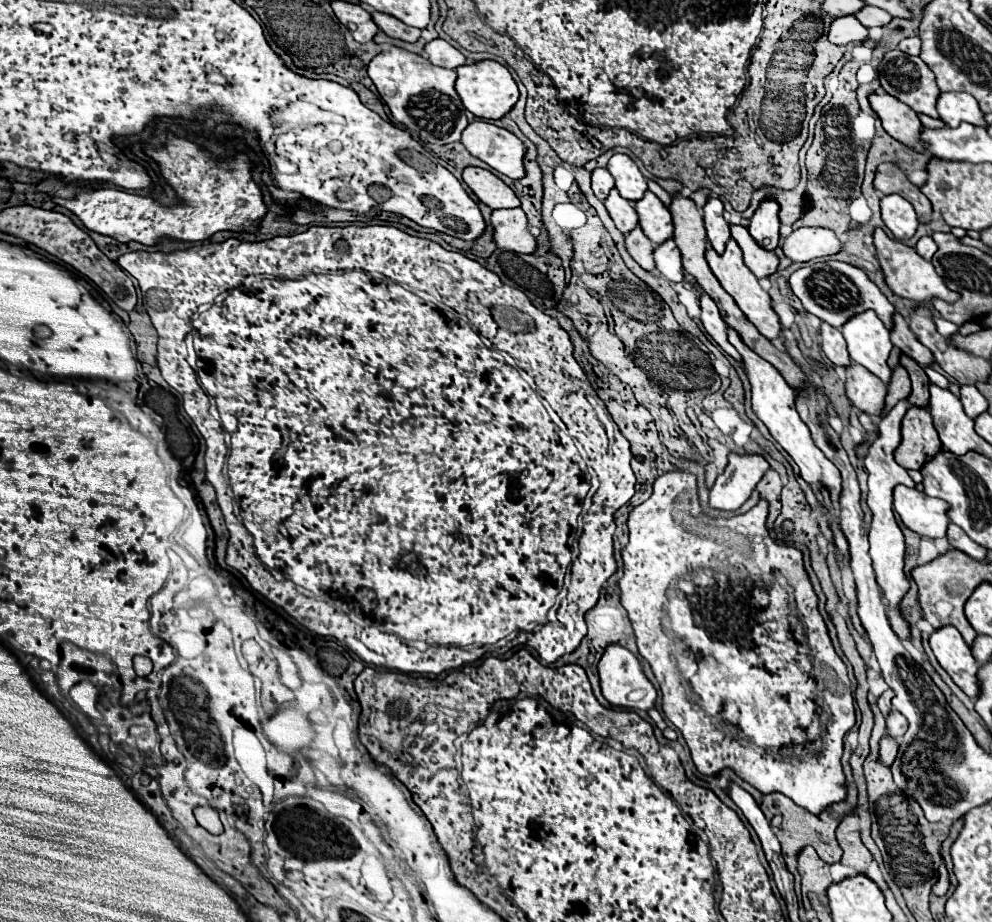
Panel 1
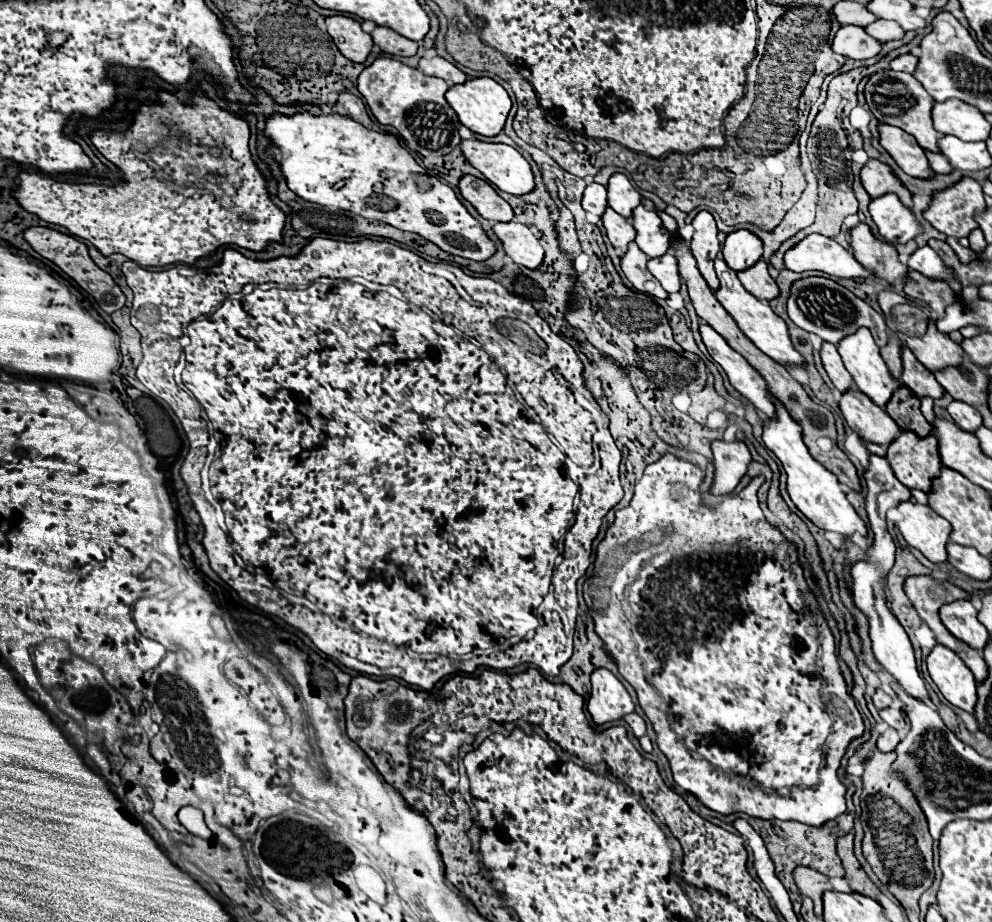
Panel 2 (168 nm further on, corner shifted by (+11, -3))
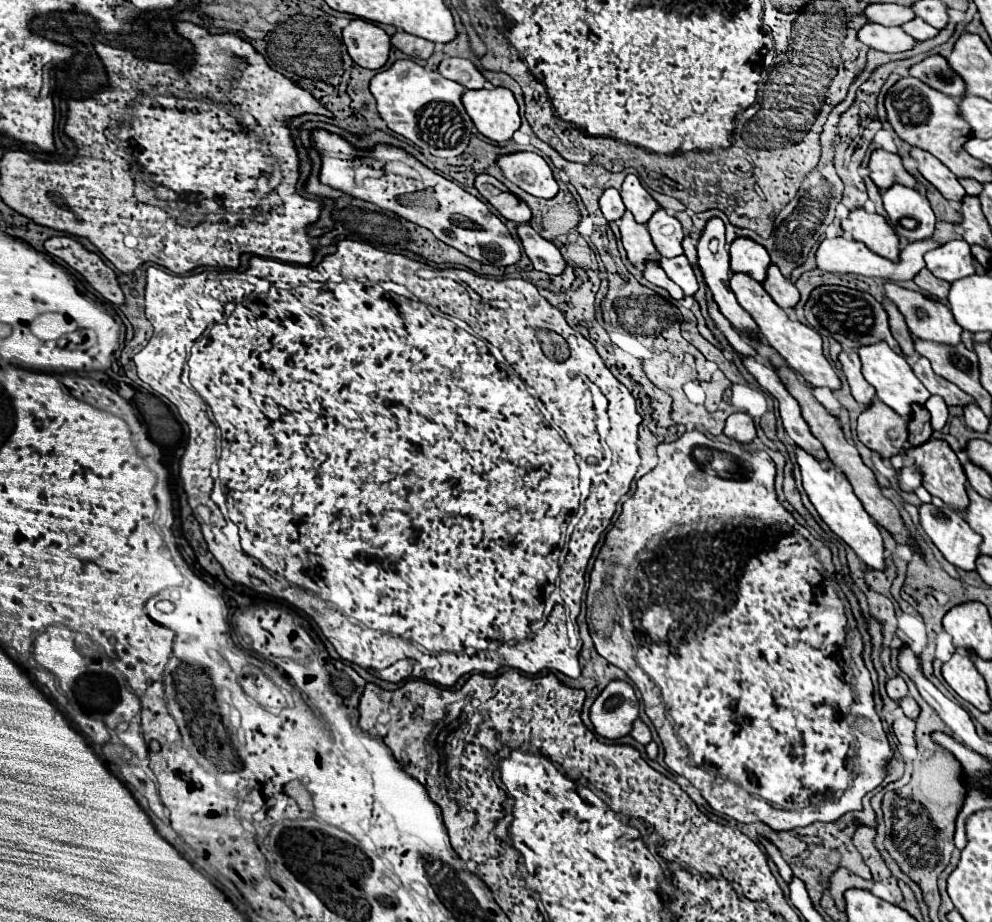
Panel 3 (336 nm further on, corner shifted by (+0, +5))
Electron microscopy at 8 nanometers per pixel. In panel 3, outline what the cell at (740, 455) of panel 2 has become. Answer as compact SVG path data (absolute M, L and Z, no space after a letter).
M733 413L733 415L729 415L723 433L725 433L727 437L739 441L741 445L751 443L751 441L757 437L757 433L755 433L755 423L753 423L751 415L747 415L747 413Z

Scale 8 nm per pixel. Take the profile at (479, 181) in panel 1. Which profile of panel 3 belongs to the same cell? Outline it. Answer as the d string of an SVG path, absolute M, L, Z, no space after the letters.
M477 175L475 179L475 187L477 191L509 221L515 221L515 223L523 223L523 221L529 221L531 219L531 209L527 205L523 205L523 201L519 201L519 197L515 197L513 193L509 191L501 191L499 195L491 195L487 189L485 189L485 183L493 183L493 185L499 185L497 179L493 177L485 177L485 175Z

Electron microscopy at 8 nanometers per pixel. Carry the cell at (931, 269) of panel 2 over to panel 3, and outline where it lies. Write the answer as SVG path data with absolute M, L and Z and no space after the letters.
M949 241L925 255L927 269L945 281L957 281L975 273L967 241Z

